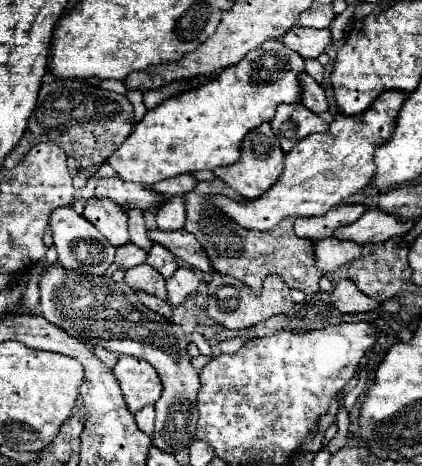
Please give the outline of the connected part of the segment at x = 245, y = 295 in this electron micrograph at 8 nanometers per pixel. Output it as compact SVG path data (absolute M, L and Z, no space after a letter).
M217 271L213 273L211 281L207 283L207 313L221 327L231 329L231 331L241 331L241 329L253 327L253 325L269 319L271 315L287 313L291 307L293 307L293 301L289 297L287 285L279 275L267 275L265 277L260 295L256 295L251 287L239 283L235 277L221 275Z

